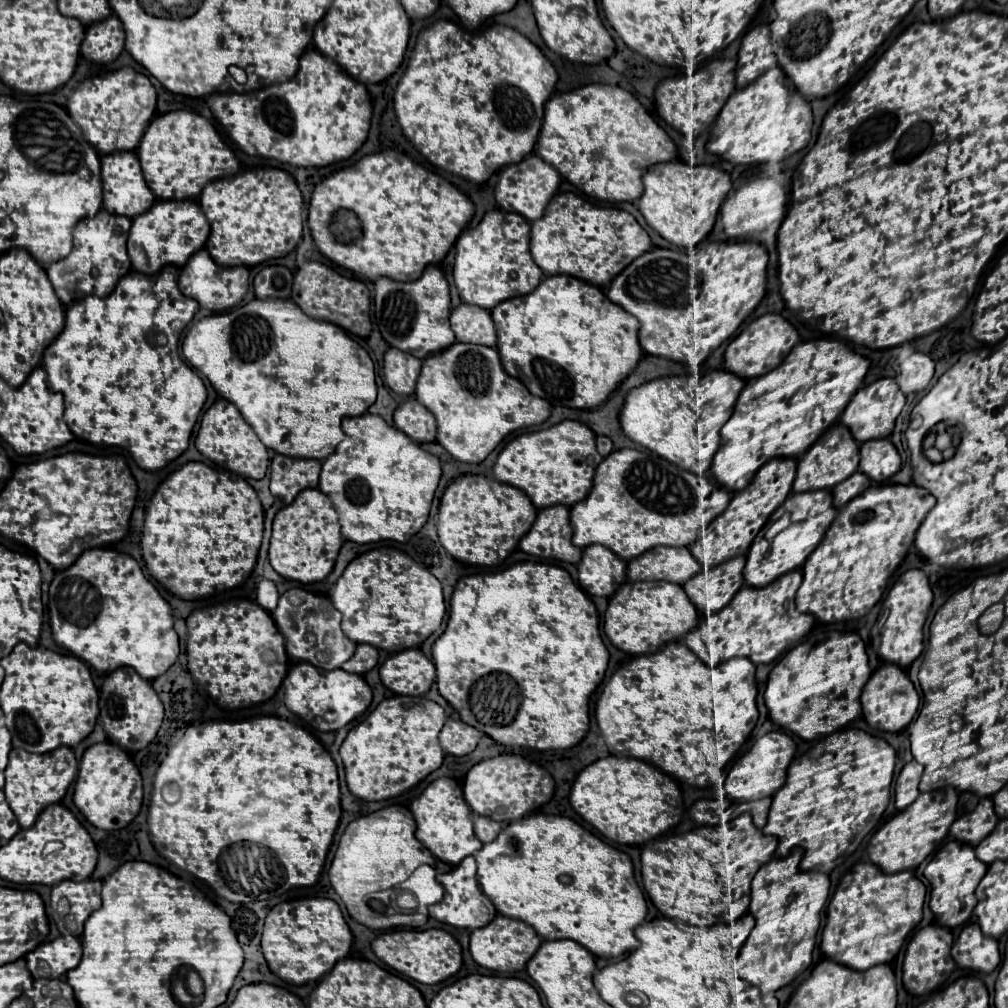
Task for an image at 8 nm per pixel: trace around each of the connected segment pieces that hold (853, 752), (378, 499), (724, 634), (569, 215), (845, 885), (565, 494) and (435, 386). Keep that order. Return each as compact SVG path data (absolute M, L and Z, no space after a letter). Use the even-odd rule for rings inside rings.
M841 730L835 736L827 736L827 740L819 740L807 753L793 760L787 776L787 784L773 796L769 820L763 828L763 834L777 836L777 856L785 858L791 848L801 846L805 856L800 862L803 870L817 870L829 874L835 866L839 866L851 852L857 850L861 840L877 826L887 804L889 804L889 788L895 772L895 750L883 740L871 740L865 732L859 730Z
M363 414L363 416L345 416L341 420L341 430L345 440L339 448L323 462L319 490L327 494L339 514L341 536L357 544L371 544L381 540L407 542L415 536L421 526L427 522L431 500L441 478L441 462L433 454L421 450L409 436L389 426L381 416Z
M799 570L779 576L765 588L743 586L735 594L735 600L731 600L731 604L723 608L723 612L703 618L701 624L683 638L685 646L693 650L707 666L717 666L741 656L749 658L753 664L769 664L777 660L783 652L795 646L815 624L813 616L801 614L795 608L795 592L799 590L799 586Z
M555 194L547 212L531 224L531 256L545 276L569 274L593 286L609 286L611 280L637 256L651 248L649 234L625 210L593 206L577 194Z
M857 864L841 879L827 906L827 921L821 934L821 950L833 962L853 970L867 970L891 962L905 938L923 918L925 886L913 872L885 874L875 864Z
M563 420L547 430L537 430L513 438L499 454L493 472L503 484L523 490L537 508L555 504L573 506L587 498L593 486L595 466L601 464L596 448L596 435L577 420ZM595 460L595 462L591 462Z
M459 342L423 360L423 370L417 380L415 398L437 418L437 442L455 460L469 462L469 464L483 462L507 434L519 428L543 424L551 412L551 406L547 404L547 400L539 400L537 396L531 396L531 392L525 388L523 382L519 382L517 378L511 378L503 370L499 352L495 348L477 346L477 344L459 344Z

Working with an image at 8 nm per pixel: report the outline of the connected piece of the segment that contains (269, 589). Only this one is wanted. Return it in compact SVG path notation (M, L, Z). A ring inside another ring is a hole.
M261 580L257 586L259 606L263 606L267 612L273 612L277 608L277 600L279 600L279 594L277 594L275 584L271 580Z

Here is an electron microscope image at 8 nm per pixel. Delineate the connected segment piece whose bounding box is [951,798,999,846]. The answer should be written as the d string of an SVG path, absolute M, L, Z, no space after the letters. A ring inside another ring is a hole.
M983 798L971 814L965 814L955 820L951 826L951 836L963 844L977 846L983 838L987 838L997 826L999 818L993 810L993 800Z

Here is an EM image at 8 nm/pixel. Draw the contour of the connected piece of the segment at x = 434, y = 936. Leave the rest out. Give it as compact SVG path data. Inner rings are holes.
M395 930L395 932L385 932L377 936L371 942L371 948L375 956L385 962L389 968L397 970L399 974L421 982L421 984L439 984L447 980L449 976L457 974L461 968L461 946L457 940L447 934L445 930Z

